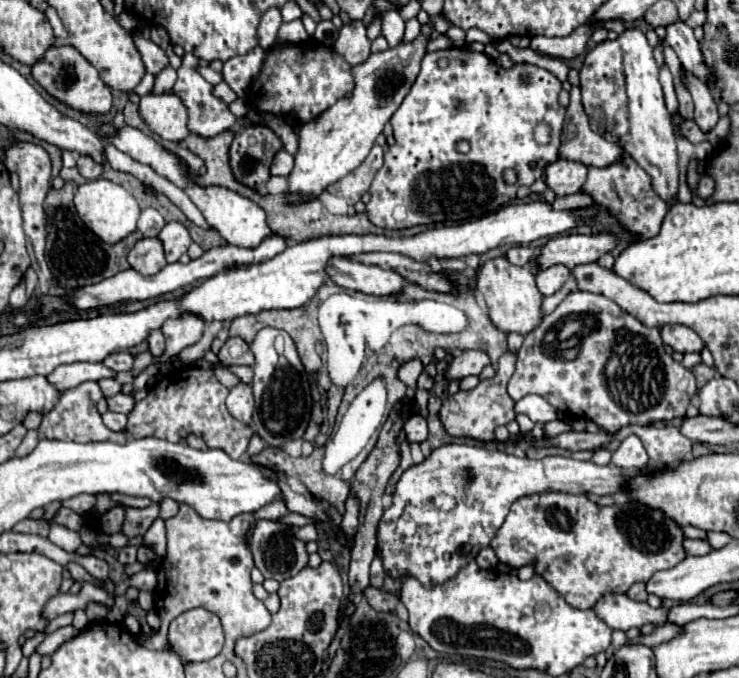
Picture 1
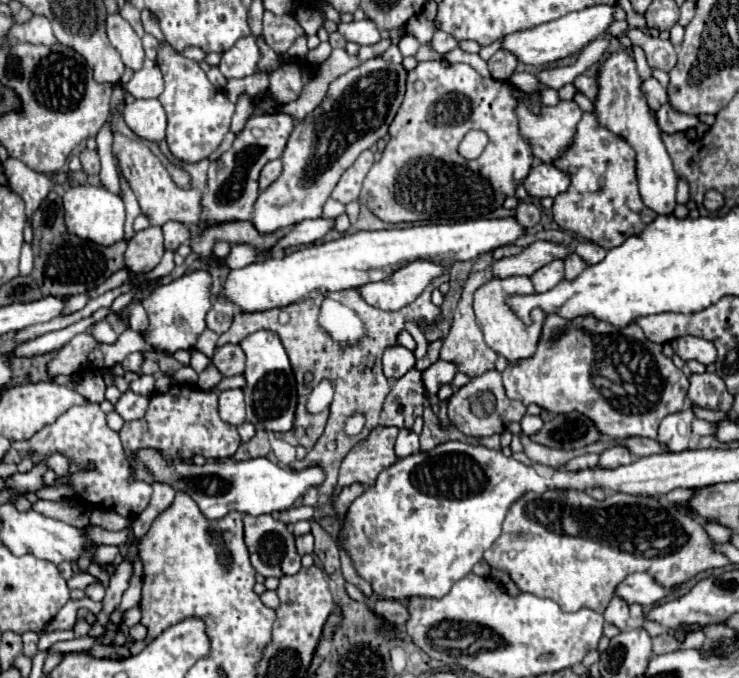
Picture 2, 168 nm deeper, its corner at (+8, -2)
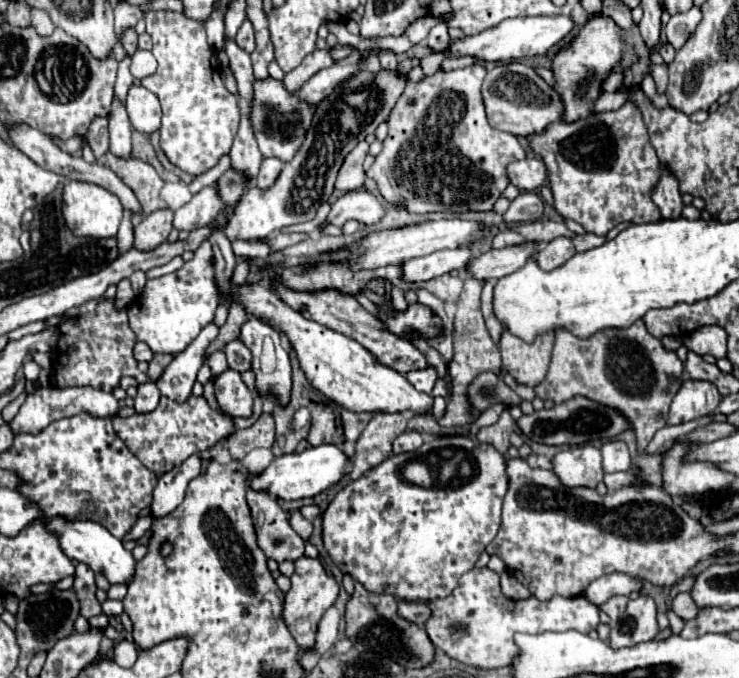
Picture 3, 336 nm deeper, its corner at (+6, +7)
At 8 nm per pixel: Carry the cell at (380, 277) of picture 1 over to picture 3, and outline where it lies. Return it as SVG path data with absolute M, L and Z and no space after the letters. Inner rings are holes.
M468 247L434 251L430 255L406 261L402 265L402 279L406 283L430 281L430 279L440 277L444 273L450 273L454 269L464 269L466 263L470 261L470 257L472 257L472 253L470 253Z

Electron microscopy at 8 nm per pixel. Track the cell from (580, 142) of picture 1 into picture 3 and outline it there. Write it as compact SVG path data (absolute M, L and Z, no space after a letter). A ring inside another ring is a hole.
M522 63L496 65L488 69L488 75L482 85L482 95L486 99L488 121L494 129L508 131L516 137L540 135L550 123L562 121L564 103L558 91L554 91L546 81L530 67Z

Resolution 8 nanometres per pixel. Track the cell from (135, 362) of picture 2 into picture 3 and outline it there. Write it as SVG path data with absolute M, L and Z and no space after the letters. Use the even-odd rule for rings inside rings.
M138 341L138 343L134 345L134 359L136 359L136 361L150 361L152 357L154 357L154 353L150 351L150 347L148 347L146 343Z

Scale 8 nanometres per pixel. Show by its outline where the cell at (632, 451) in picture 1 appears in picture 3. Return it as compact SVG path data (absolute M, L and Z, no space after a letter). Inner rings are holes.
M608 441L602 445L602 467L604 473L616 473L616 471L628 471L632 461L628 453L628 445L624 441Z

